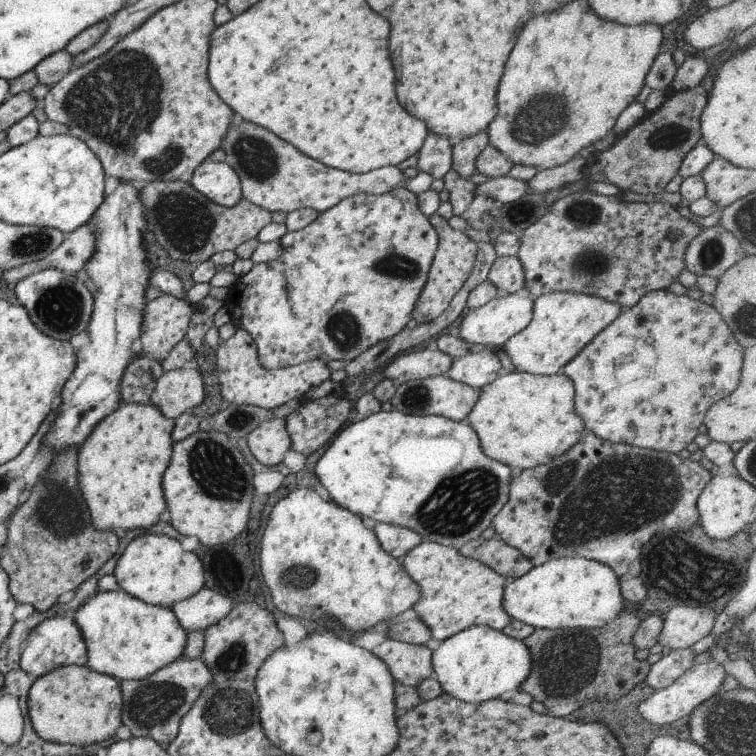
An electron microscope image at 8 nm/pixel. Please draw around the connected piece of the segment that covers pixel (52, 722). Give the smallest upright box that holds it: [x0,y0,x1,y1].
[26,665,122,746]

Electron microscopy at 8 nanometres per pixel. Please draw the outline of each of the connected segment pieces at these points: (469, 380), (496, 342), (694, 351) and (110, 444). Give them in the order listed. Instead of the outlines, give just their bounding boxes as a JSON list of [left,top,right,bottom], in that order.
[[445,350,503,388],[459,293,534,348],[561,289,743,453],[77,404,174,531]]

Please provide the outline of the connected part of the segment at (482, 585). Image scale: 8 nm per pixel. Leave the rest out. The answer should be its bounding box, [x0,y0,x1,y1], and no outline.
[401,540,512,644]

